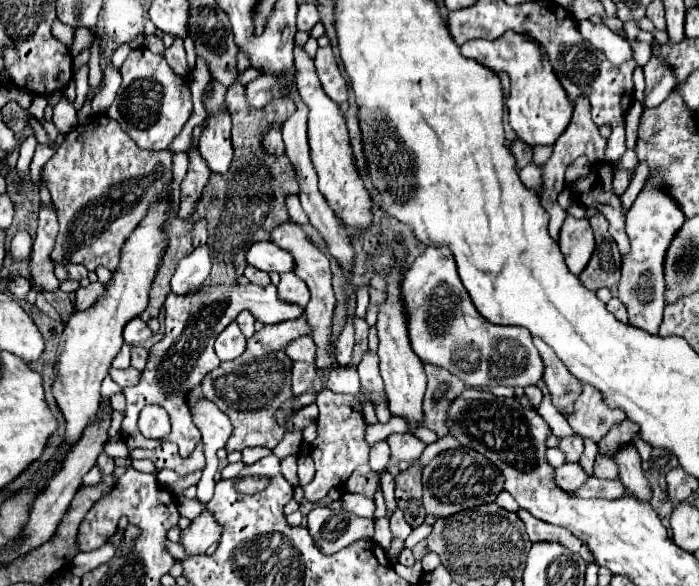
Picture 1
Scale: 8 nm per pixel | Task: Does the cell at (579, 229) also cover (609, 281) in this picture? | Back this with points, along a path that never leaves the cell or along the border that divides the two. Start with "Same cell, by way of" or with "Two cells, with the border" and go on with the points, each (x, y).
Two cells, with the border (578, 276), (589, 264), (596, 247), (594, 231), (588, 219)

